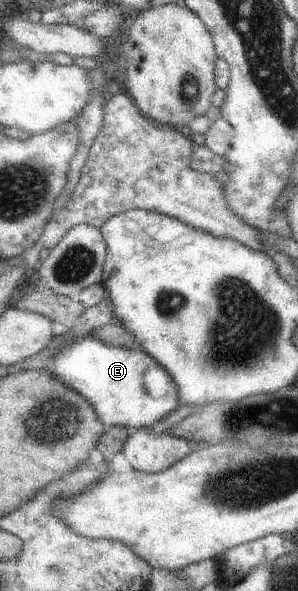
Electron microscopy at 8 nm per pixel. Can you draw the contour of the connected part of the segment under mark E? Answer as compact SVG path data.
M94 336L78 338L70 344L64 344L58 352L48 358L48 366L44 367L50 376L54 376L70 390L82 394L90 402L98 420L105 427L121 426L124 428L150 428L154 422L168 416L178 408L178 396L173 378L149 354L134 346L110 346L100 342Z

